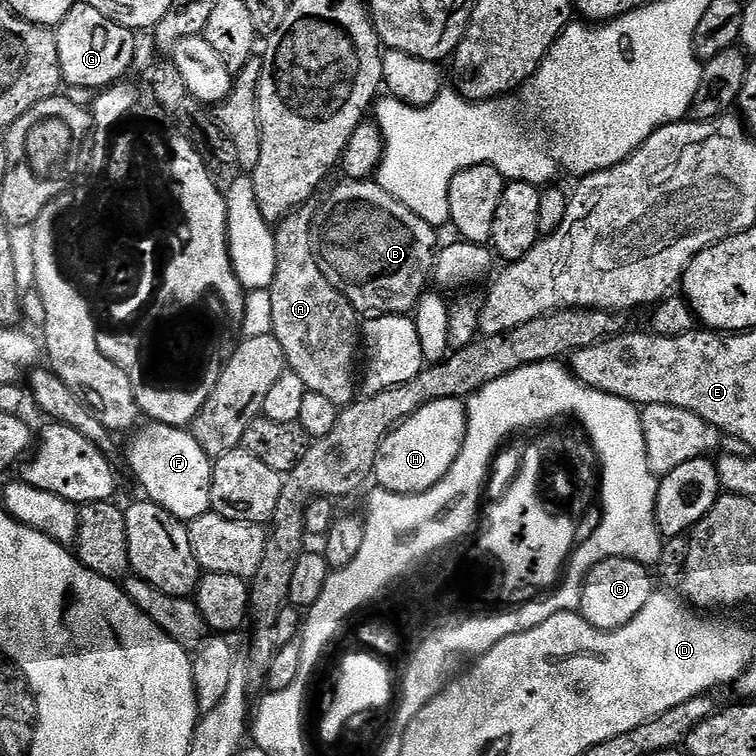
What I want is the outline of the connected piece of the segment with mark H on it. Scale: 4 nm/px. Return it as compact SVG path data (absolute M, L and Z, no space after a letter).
M442 398L422 406L382 442L376 459L375 483L403 496L430 490L454 466L467 433L468 410L464 400Z

